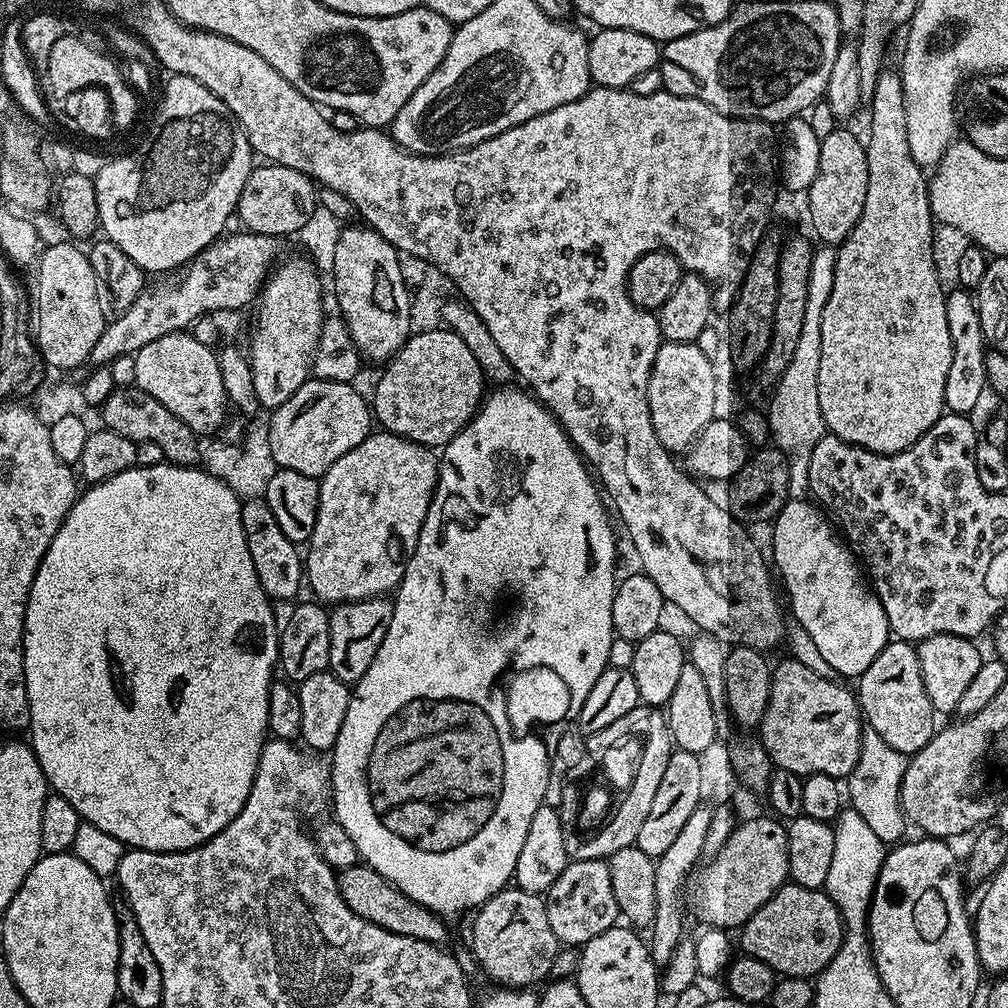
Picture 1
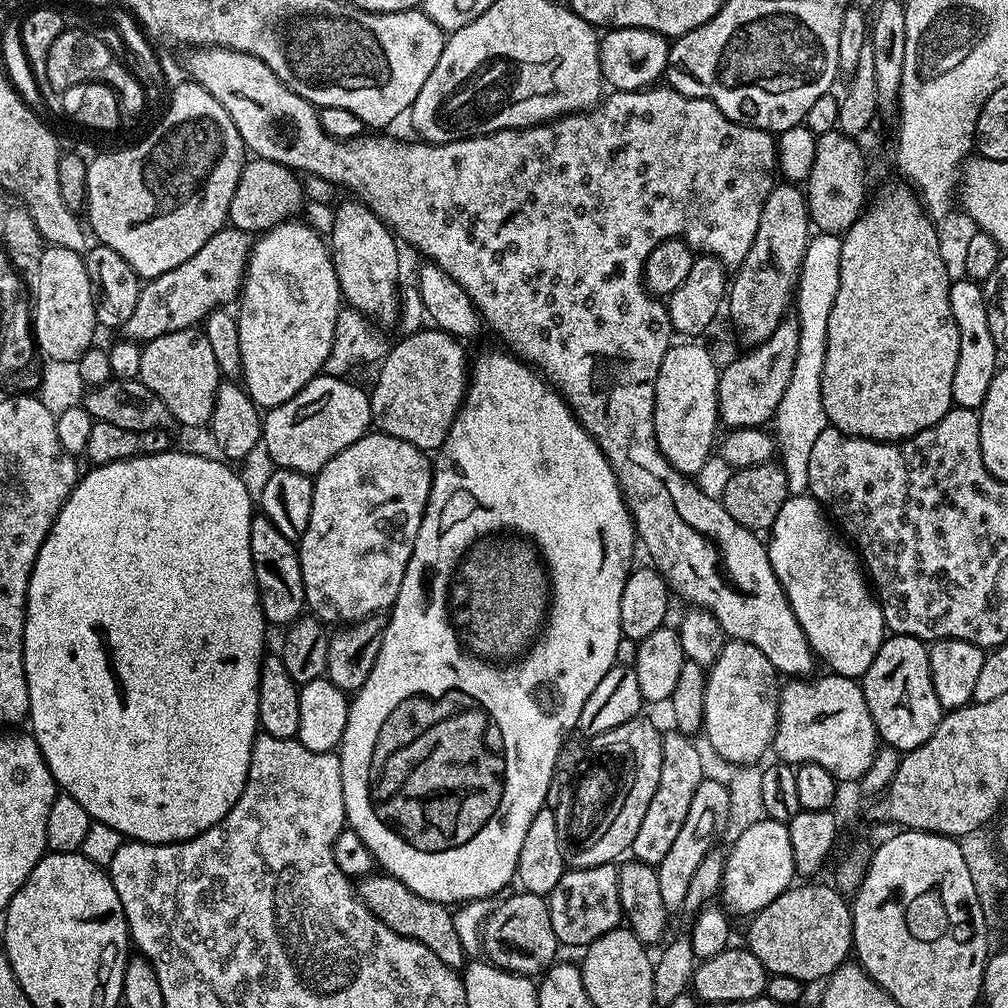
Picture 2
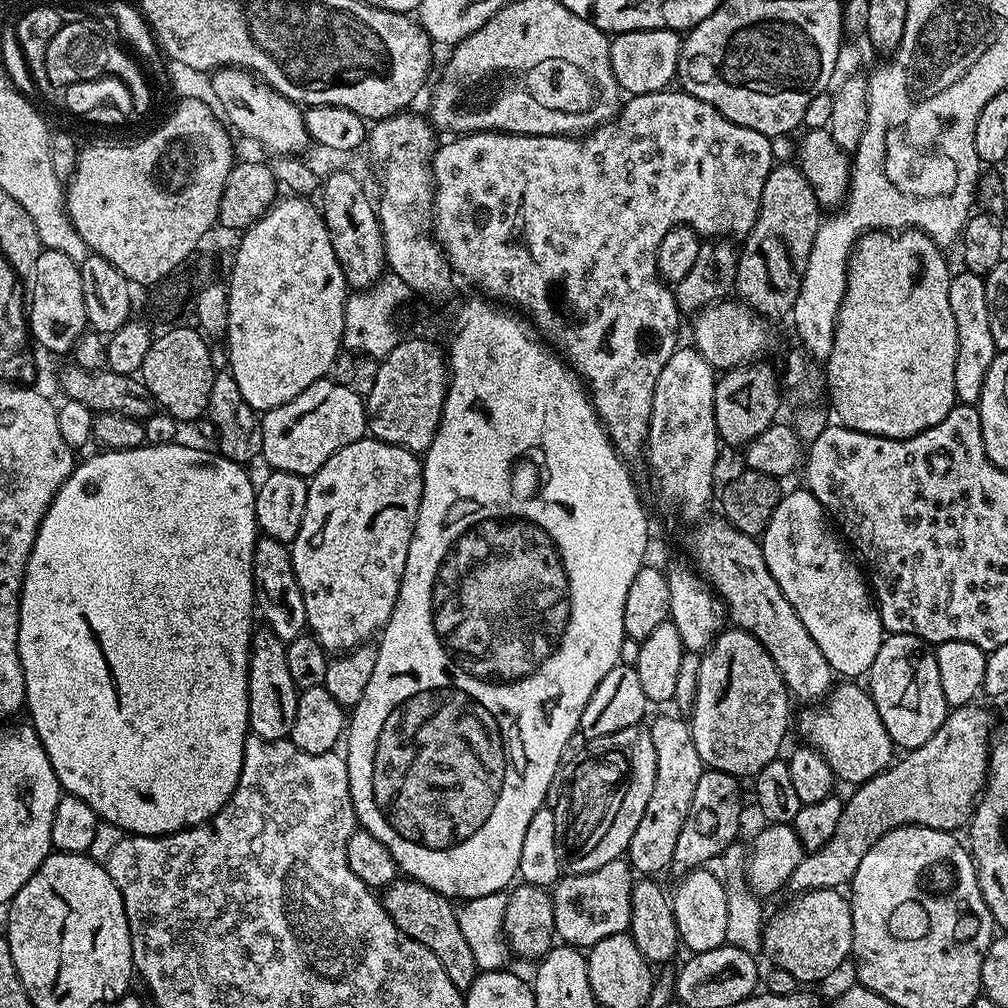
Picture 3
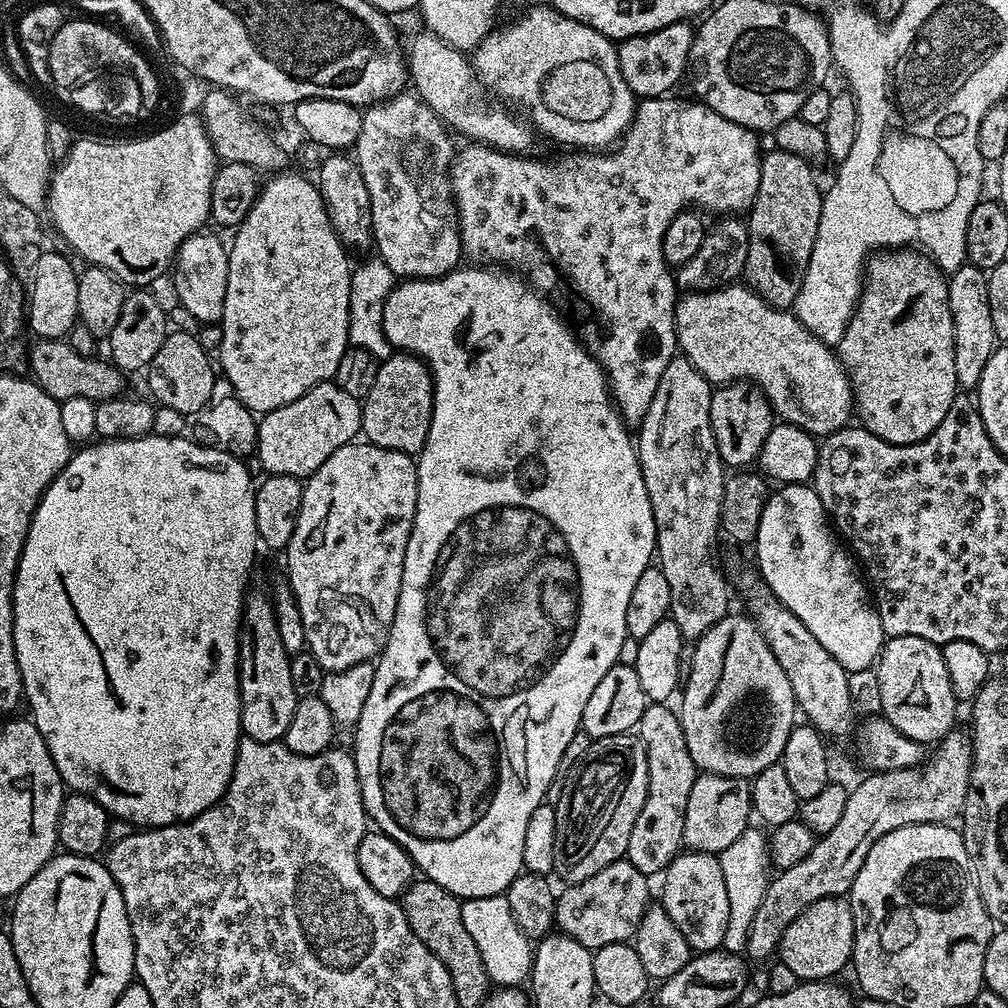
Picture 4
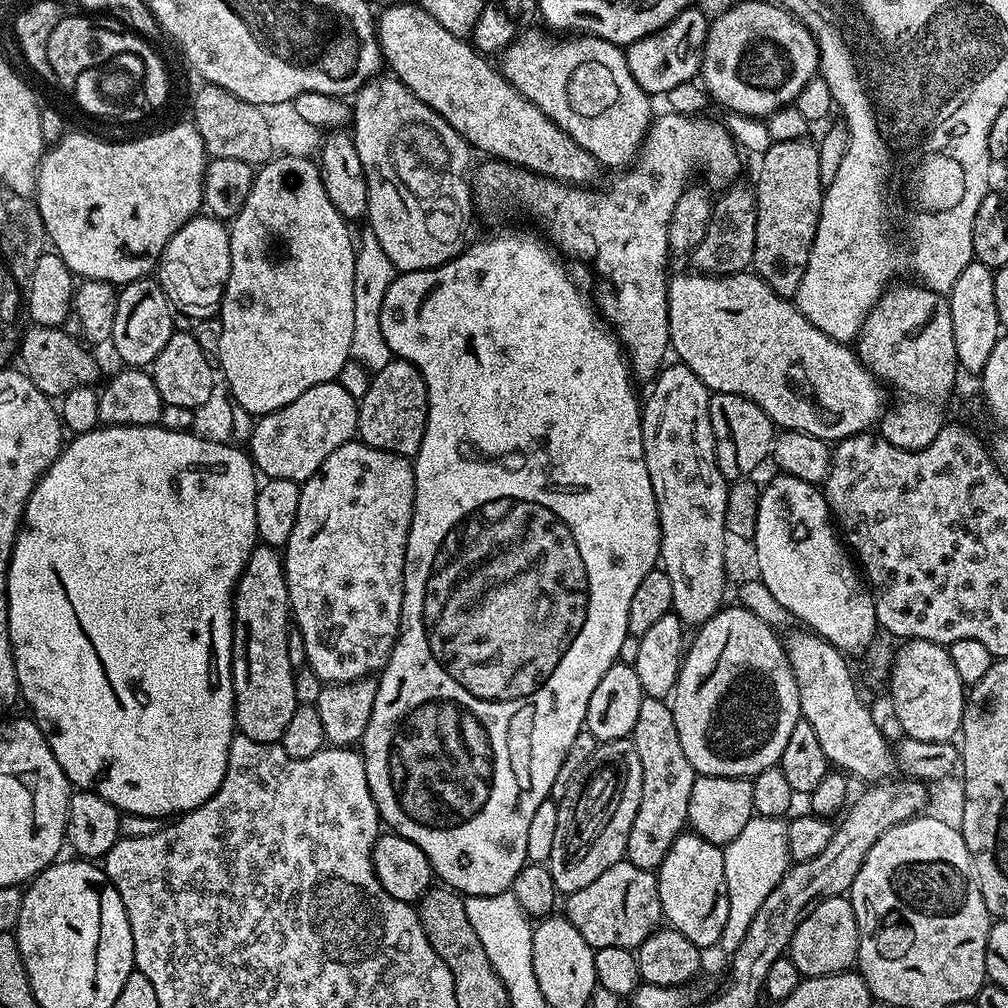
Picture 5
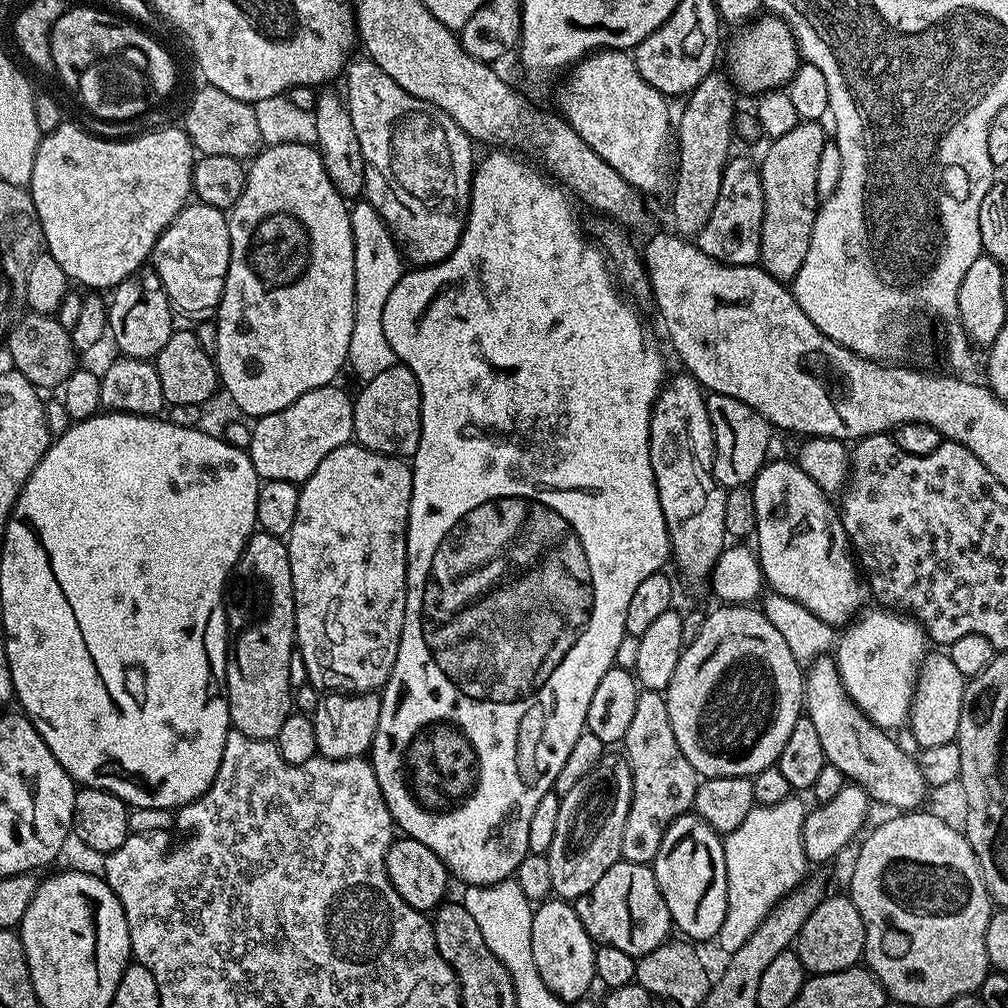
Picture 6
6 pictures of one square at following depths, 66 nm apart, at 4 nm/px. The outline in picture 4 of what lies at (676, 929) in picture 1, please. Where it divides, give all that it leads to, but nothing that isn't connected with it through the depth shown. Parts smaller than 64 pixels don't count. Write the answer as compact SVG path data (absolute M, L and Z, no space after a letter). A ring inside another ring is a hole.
M700 772L694 786L690 786L690 802L686 802L683 847L694 852L718 854L750 827L753 816L752 789L747 779Z

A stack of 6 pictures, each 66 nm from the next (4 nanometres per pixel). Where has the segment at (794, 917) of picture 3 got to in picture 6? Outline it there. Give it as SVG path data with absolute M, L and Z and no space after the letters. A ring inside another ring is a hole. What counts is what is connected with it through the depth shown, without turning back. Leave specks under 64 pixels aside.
M829 895L806 918L802 930L796 936L794 950L802 962L805 973L821 976L834 974L838 970L857 967L864 959L866 930L858 906L854 906L851 895Z

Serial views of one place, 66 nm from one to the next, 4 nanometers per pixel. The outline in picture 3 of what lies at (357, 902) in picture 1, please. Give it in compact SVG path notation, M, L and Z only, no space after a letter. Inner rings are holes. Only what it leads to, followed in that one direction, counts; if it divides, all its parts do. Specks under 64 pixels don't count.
M397 878L383 889L382 903L394 926L398 926L402 934L414 938L414 942L418 942L440 959L455 988L467 990L471 986L478 969L470 945L466 943L462 929L458 927L457 905L449 897L438 894L433 888L417 880Z

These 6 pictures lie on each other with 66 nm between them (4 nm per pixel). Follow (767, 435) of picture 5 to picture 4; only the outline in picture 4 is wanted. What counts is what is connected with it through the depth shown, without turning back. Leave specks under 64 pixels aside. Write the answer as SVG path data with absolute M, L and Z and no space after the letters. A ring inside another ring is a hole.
M737 382L717 387L712 394L710 402L710 426L716 439L716 449L721 461L729 469L744 470L749 467L748 463L755 461L762 450L762 442L766 442L766 434L770 434L774 423L772 404L764 397L764 392L754 384Z

